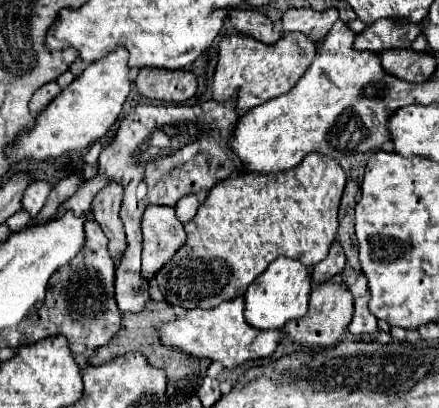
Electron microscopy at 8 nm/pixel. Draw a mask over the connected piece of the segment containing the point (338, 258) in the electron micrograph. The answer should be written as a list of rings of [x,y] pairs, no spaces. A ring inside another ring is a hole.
[[[334,242],[332,248],[330,248],[330,252],[328,252],[328,256],[326,256],[326,260],[322,260],[322,262],[320,262],[318,266],[314,266],[314,268],[316,268],[316,270],[326,270],[328,276],[336,276],[336,274],[342,272],[344,264],[346,264],[346,256],[344,256],[344,252],[342,252],[342,246],[340,246],[338,242]]]

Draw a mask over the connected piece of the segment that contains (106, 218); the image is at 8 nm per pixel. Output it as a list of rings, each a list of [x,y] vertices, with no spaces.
[[[110,184],[96,196],[92,204],[94,220],[100,222],[104,234],[108,236],[108,252],[114,264],[120,264],[126,250],[126,234],[122,228],[122,220],[118,218],[120,202],[122,202],[122,186]]]

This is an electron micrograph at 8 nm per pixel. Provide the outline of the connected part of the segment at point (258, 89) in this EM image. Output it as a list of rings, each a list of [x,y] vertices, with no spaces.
[[[284,34],[276,44],[268,46],[248,36],[226,36],[218,46],[218,64],[212,84],[212,100],[226,102],[236,96],[238,110],[250,110],[270,98],[288,92],[316,56],[316,44],[306,36]]]

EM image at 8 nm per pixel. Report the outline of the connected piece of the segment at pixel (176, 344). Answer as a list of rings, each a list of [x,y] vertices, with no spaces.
[[[244,298],[222,302],[216,308],[194,308],[186,310],[186,314],[178,316],[172,322],[160,322],[156,326],[160,344],[184,354],[190,354],[194,360],[210,360],[210,362],[220,362],[224,368],[232,370],[248,360],[258,360],[258,358],[268,358],[276,350],[282,332],[280,330],[266,330],[258,332],[246,324],[242,318],[244,312]]]

